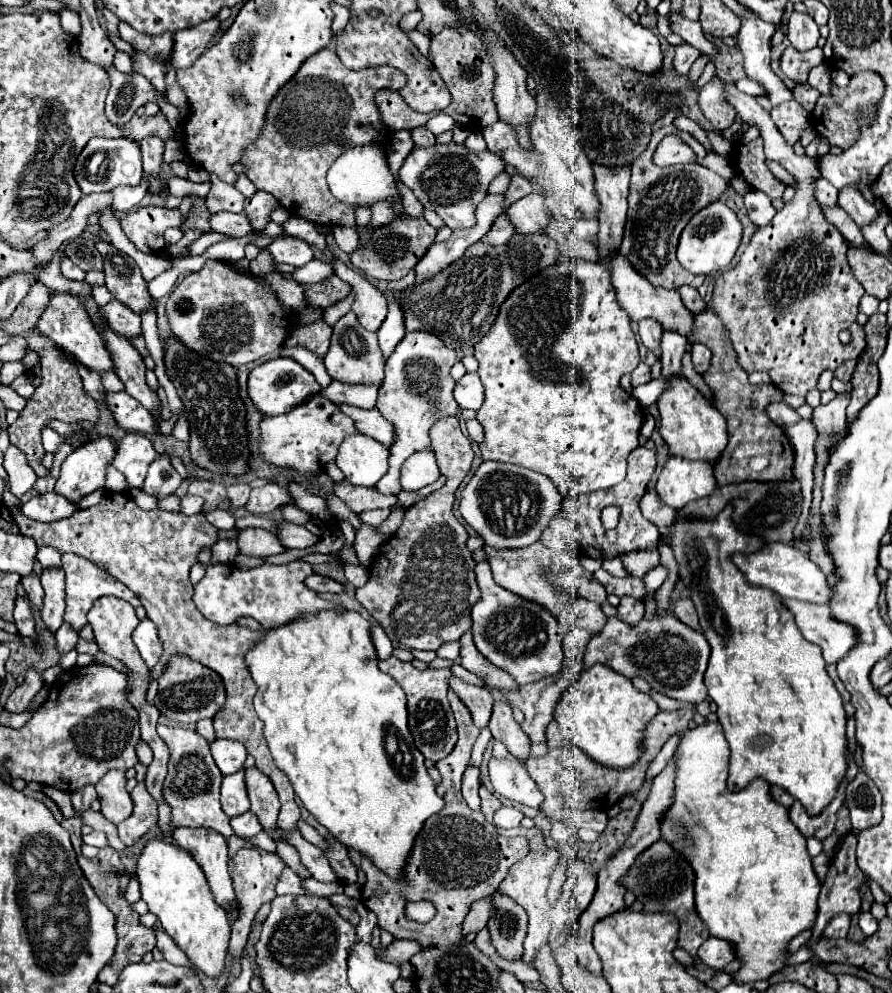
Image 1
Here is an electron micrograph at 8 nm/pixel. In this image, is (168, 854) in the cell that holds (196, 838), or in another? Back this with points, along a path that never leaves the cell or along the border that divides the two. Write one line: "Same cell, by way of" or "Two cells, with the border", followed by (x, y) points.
Two cells, with the border (177, 846), (192, 854), (193, 859), (197, 861), (203, 873), (205, 873), (215, 901), (227, 911)

